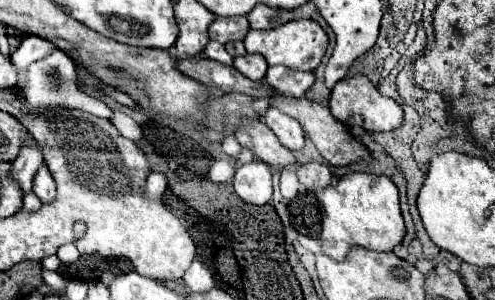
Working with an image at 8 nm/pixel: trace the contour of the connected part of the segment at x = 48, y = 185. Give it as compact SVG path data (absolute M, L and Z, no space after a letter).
M47 166L39 168L37 176L35 176L35 186L33 186L33 192L37 194L37 198L43 202L43 204L49 204L55 200L55 182L53 182L53 176L49 172Z

